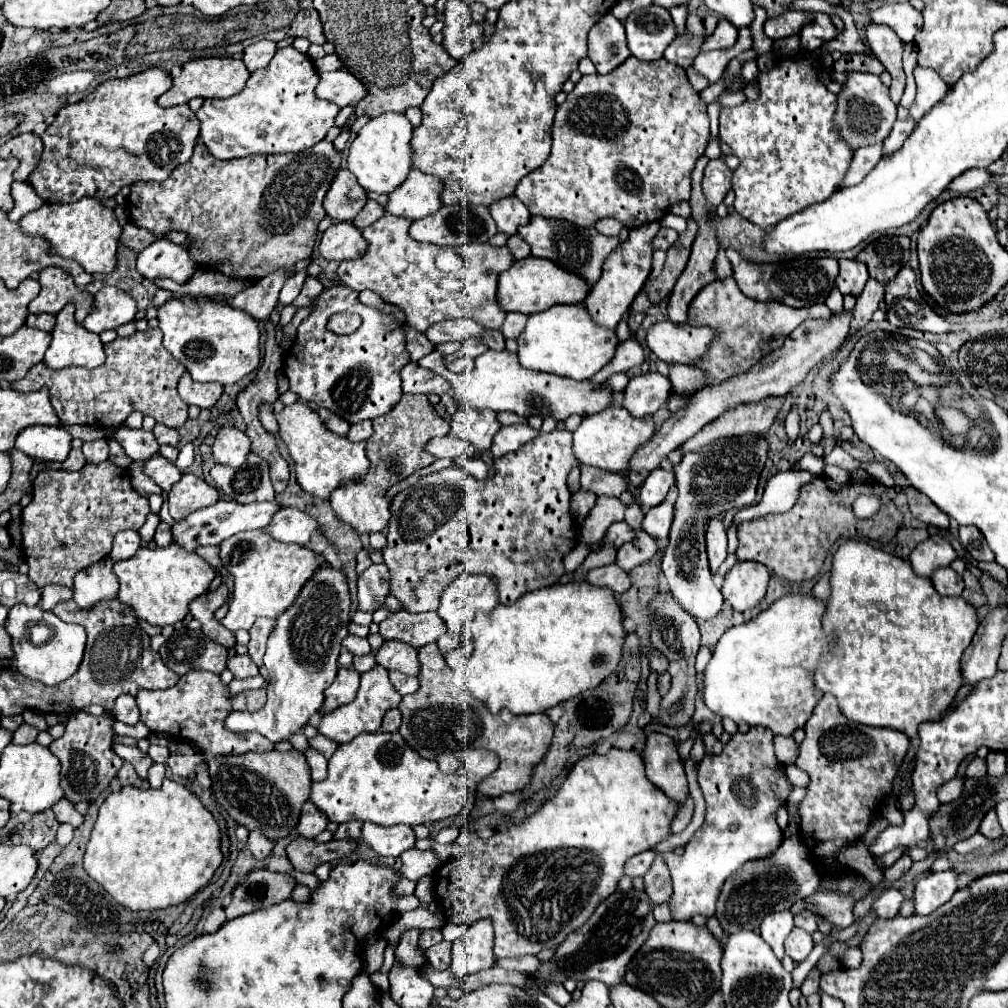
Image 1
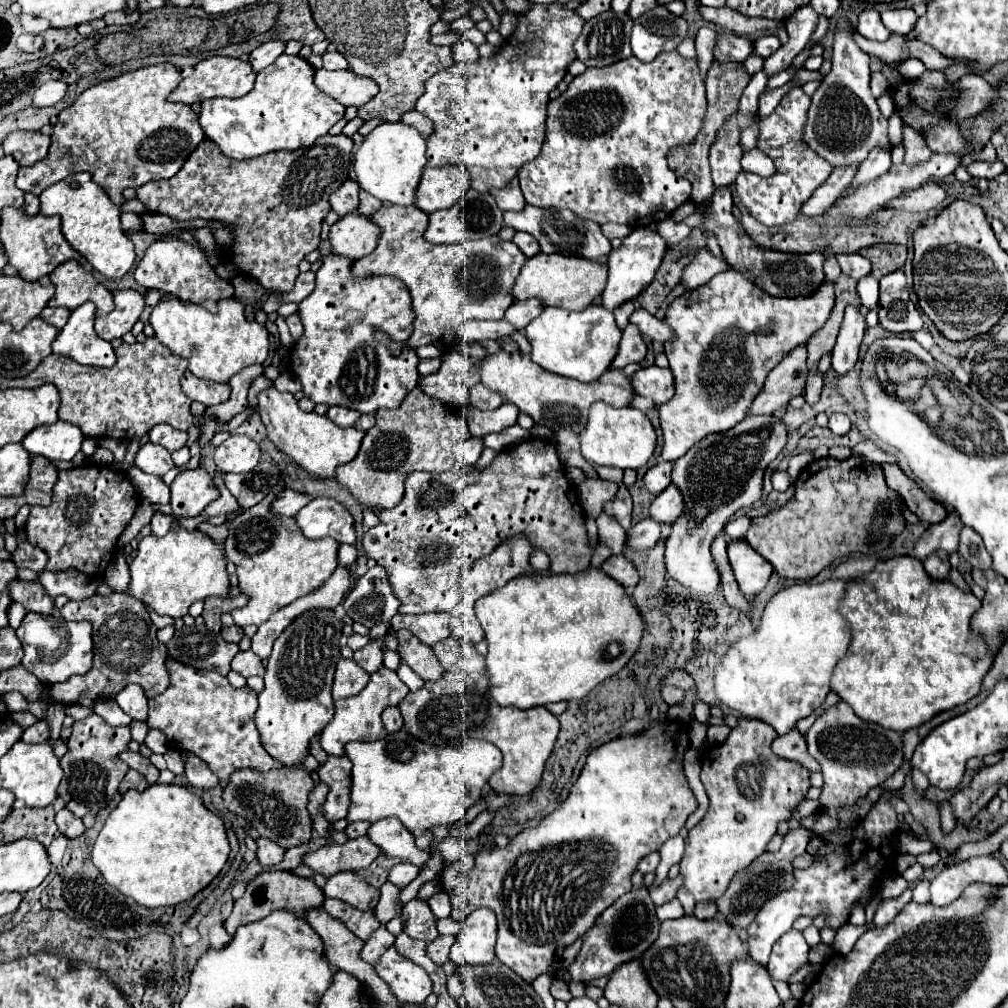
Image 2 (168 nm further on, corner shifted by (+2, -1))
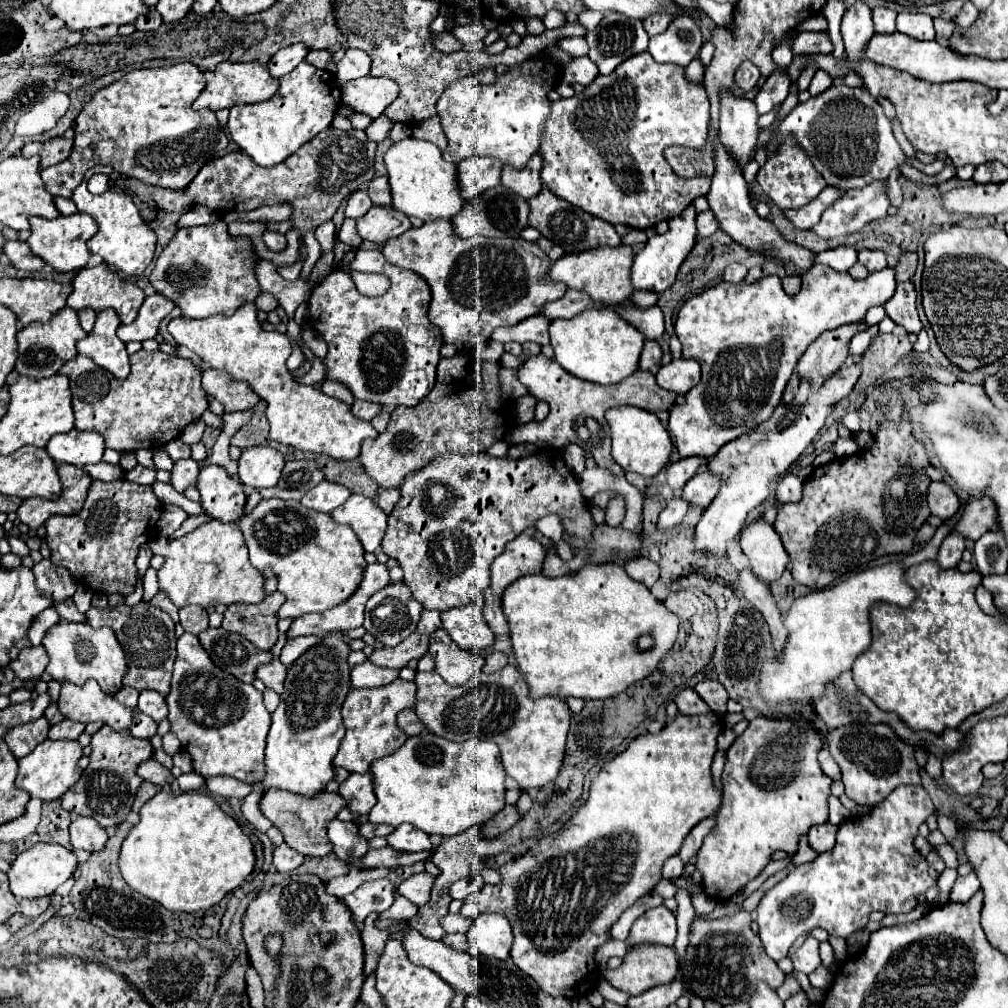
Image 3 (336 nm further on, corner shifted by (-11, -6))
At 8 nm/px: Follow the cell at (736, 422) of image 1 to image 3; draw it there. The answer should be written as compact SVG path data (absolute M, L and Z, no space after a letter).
M851 323L839 329L823 331L803 353L797 363L799 377L807 377L815 387L819 387L827 377L831 377L843 361L849 357L849 341L859 331L865 331L867 323Z

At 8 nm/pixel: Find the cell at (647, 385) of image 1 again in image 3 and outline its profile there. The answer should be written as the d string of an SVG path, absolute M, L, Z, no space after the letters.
M683 357L673 359L669 365L663 365L657 371L657 385L667 391L675 391L679 395L685 395L687 391L691 391L691 387L695 387L699 379L701 379L699 363Z

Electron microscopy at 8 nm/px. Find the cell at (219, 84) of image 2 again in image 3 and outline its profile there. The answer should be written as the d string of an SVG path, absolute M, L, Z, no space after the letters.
M223 61L223 63L217 65L213 81L207 83L207 87L203 89L203 93L193 103L193 107L195 109L209 107L209 109L217 111L217 109L223 109L223 107L239 105L239 103L267 101L267 99L271 99L277 93L277 89L279 89L279 81L269 75L267 65L261 65L259 61L251 61L251 63L231 63L231 61Z

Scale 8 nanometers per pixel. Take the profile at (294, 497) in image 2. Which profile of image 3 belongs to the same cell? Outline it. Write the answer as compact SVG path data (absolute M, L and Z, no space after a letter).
M321 481L315 489L311 489L303 499L301 505L315 509L315 511L323 511L329 513L335 507L343 505L347 499L351 497L351 491L339 483L331 483L331 481Z

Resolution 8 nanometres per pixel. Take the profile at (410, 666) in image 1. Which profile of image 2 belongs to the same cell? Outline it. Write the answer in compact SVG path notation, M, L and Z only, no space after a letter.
M402 630L396 634L396 640L402 664L410 666L422 680L438 680L444 674L444 668L434 658L432 648L422 644L414 634Z

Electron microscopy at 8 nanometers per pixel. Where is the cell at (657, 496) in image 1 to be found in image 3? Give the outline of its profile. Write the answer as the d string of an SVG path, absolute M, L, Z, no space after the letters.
M679 459L667 467L667 483L671 489L683 489L685 483L697 473L703 459Z

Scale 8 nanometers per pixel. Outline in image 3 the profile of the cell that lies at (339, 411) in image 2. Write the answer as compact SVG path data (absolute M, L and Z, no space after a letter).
M355 401L351 409L353 409L355 417L369 421L369 419L373 419L381 411L381 405L379 403L367 403L367 401Z

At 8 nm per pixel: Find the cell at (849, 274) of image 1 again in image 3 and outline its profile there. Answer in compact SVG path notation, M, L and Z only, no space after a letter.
M861 249L859 251L859 263L863 263L869 271L879 271L887 267L887 259L883 251L871 251L871 249Z

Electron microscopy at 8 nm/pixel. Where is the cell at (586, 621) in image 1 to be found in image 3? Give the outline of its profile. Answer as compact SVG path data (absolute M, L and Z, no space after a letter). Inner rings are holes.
M587 563L583 569L563 577L545 577L541 573L519 577L519 581L511 583L503 593L503 613L509 621L515 659L531 689L531 697L613 697L657 669L657 663L673 647L679 625L677 615L657 601L647 587L633 581L617 563ZM643 633L649 633L655 639L655 647L649 651L639 651L637 647L637 639Z

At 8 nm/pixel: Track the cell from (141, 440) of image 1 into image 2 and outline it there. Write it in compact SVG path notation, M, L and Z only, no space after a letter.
M146 442L140 446L134 462L140 470L144 470L148 474L158 474L158 476L164 476L170 468L174 468L170 452L164 446L158 446L152 442Z

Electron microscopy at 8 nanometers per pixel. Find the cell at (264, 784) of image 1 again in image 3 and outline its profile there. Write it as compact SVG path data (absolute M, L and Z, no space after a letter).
M269 789L263 793L263 799L261 799L261 813L275 827L281 829L281 833L285 835L285 843L289 847L295 847L295 851L299 851L305 857L323 857L331 853L333 845L329 843L329 837L327 837L327 823L335 819L343 807L347 807L347 801L341 795L327 793L327 791L315 797L303 797L281 789Z

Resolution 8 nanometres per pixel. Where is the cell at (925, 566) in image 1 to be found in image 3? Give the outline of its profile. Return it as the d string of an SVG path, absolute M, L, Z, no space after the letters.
M979 499L979 501L969 501L955 531L965 535L967 539L977 541L983 533L995 527L997 527L995 503L991 503L991 499Z

